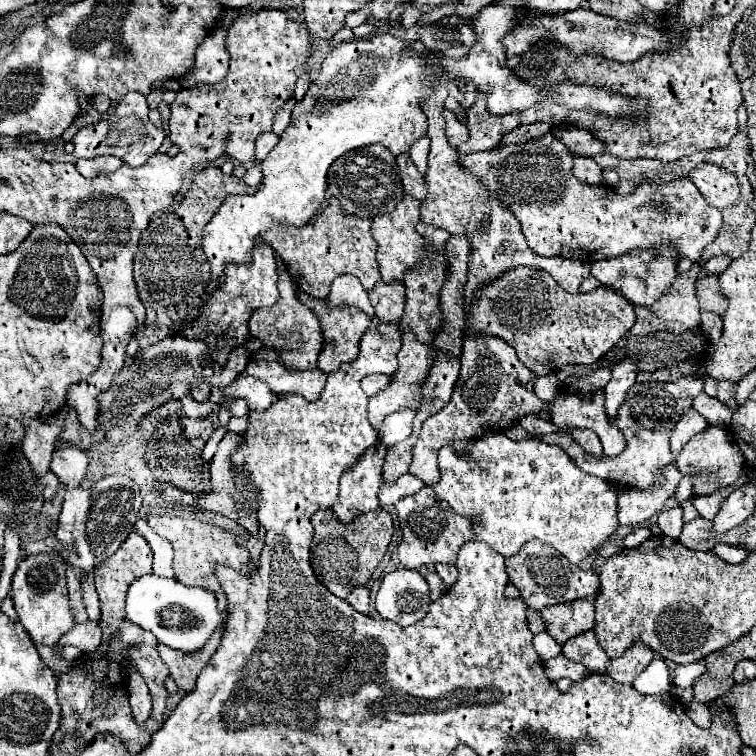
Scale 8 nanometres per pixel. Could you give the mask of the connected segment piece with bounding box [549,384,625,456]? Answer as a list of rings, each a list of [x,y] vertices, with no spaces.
[[[559,386],[557,388],[557,396],[553,398],[551,404],[551,418],[553,424],[559,426],[559,430],[567,430],[567,428],[589,428],[593,430],[603,444],[603,454],[605,456],[617,456],[621,454],[621,450],[625,448],[625,438],[623,434],[617,430],[617,426],[609,424],[607,414],[605,414],[605,392],[603,388],[595,388],[589,394],[581,394],[581,392],[573,392],[571,386]]]

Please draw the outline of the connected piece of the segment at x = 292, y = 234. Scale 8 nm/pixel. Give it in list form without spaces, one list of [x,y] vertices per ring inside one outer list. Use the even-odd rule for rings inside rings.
[[[331,198],[329,206],[321,210],[321,214],[317,214],[313,220],[309,220],[307,226],[279,226],[263,232],[261,238],[283,258],[287,272],[293,276],[297,288],[315,298],[327,298],[333,278],[341,274],[357,276],[365,290],[373,290],[373,286],[381,280],[379,264],[375,258],[377,242],[371,236],[371,220],[345,216],[335,198]]]

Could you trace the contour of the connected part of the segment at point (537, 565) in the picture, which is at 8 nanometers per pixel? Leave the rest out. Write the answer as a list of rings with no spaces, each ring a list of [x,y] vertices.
[[[539,540],[525,542],[515,556],[505,558],[509,582],[519,588],[521,598],[533,608],[543,610],[545,606],[569,602],[577,598],[585,598],[599,590],[599,578],[591,570],[581,570],[579,566],[571,564],[565,556],[557,554],[553,548],[541,548]]]

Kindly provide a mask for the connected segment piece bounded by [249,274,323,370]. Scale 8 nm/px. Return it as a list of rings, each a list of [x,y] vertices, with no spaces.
[[[289,274],[279,276],[279,294],[281,298],[271,308],[255,310],[249,320],[249,330],[253,338],[259,338],[265,346],[273,346],[281,358],[285,358],[287,366],[295,370],[307,370],[317,364],[317,356],[323,348],[323,332],[317,314],[299,302],[295,294],[295,284]]]

